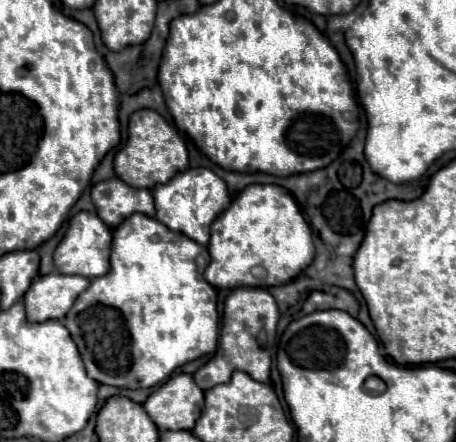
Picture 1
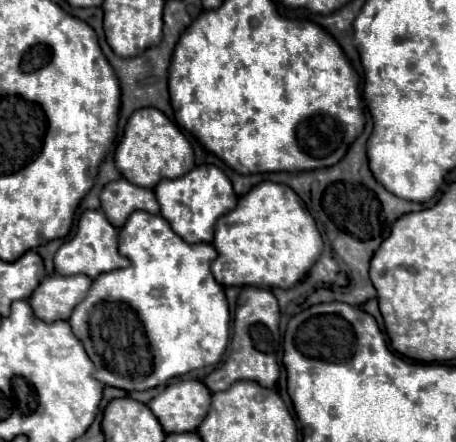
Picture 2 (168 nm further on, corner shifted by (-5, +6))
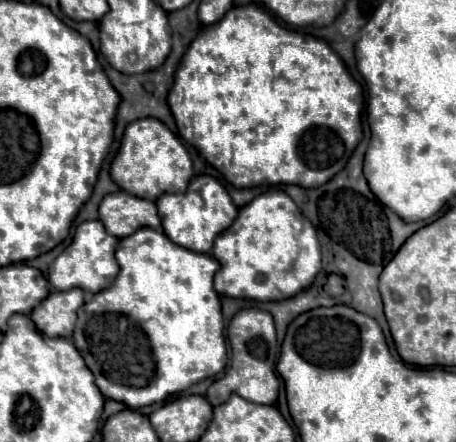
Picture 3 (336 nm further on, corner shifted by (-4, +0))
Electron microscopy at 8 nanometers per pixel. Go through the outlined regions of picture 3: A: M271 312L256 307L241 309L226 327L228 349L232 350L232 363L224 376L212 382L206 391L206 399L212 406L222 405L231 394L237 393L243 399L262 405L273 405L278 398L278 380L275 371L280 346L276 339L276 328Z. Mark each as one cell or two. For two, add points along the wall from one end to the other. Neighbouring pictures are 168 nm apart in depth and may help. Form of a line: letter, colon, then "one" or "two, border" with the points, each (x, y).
A: one

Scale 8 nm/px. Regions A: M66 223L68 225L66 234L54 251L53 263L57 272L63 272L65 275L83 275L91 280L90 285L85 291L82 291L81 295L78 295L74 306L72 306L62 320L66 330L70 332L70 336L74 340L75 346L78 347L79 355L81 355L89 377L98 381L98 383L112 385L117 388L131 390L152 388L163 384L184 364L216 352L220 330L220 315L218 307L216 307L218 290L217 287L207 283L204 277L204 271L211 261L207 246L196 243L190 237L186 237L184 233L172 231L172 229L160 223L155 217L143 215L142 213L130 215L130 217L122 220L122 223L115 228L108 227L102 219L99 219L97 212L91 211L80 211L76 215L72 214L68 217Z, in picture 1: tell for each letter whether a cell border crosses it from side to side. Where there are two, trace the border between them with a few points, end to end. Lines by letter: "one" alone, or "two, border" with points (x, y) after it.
A: two, border (113, 228), (112, 240), (110, 242), (109, 268), (104, 274), (95, 276), (91, 280)

